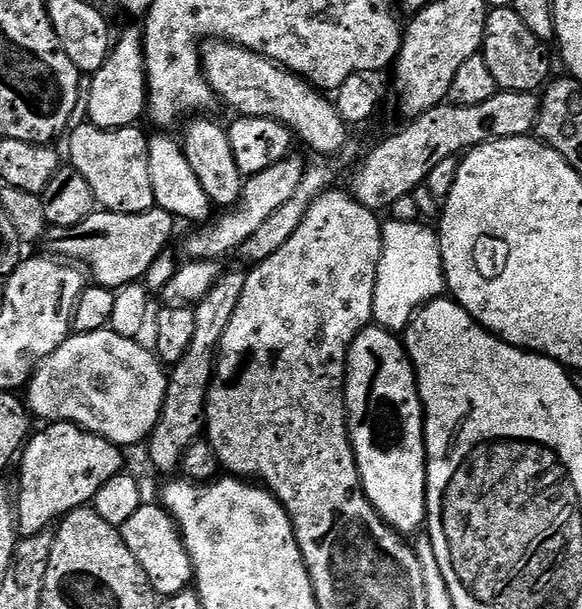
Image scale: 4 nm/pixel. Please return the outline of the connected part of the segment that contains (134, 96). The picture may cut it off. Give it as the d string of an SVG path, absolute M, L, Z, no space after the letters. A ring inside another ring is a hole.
M139 27L115 37L106 62L90 76L88 123L99 128L131 128L148 111L148 75L144 65L144 38Z

